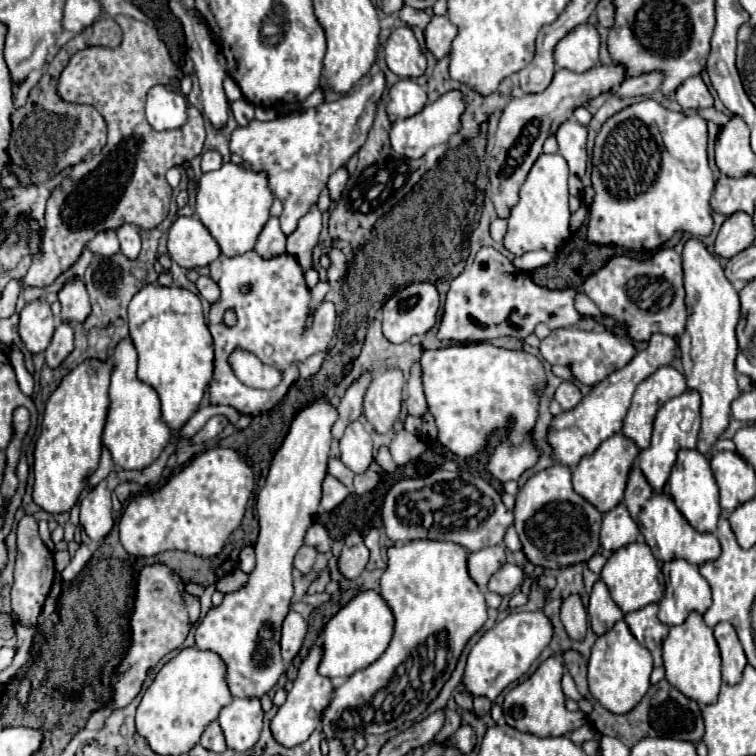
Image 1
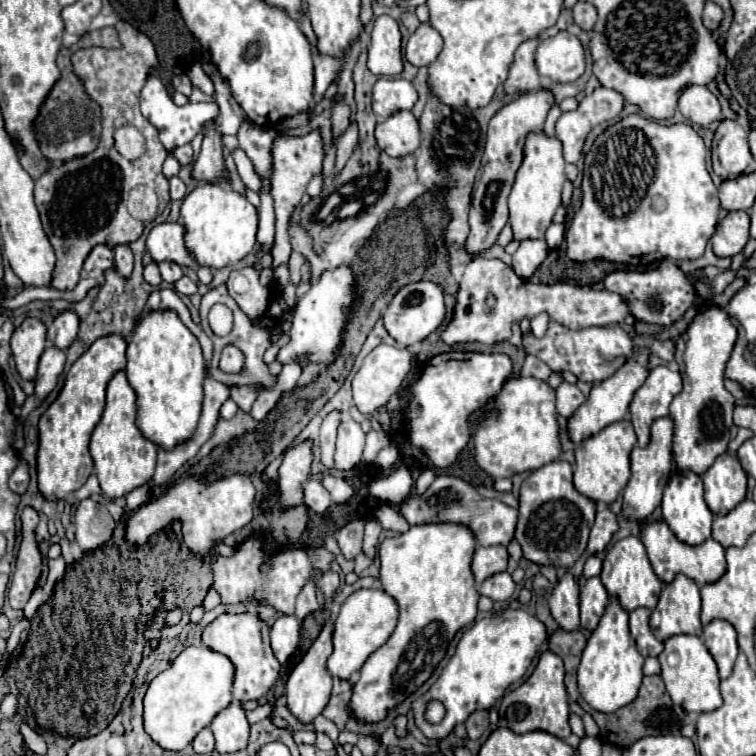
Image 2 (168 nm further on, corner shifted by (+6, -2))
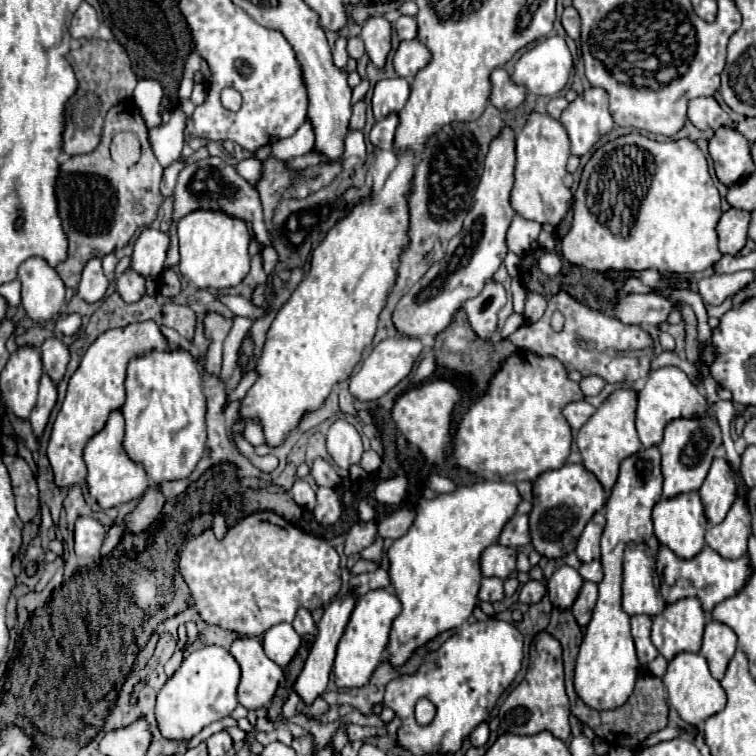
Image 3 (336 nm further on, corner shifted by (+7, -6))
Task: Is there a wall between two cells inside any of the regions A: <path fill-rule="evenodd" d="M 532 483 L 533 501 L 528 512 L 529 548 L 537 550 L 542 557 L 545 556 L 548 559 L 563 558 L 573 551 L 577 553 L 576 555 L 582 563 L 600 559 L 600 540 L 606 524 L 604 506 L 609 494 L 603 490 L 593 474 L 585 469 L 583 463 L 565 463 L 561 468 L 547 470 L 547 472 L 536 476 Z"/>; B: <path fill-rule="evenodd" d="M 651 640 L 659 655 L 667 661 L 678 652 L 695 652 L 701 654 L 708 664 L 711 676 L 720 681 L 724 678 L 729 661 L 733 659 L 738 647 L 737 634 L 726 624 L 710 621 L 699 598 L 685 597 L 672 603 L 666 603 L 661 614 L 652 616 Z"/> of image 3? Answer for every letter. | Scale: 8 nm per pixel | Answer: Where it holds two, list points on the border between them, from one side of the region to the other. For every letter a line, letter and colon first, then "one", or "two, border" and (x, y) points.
A: two, border (603, 511), (597, 511), (588, 520), (576, 539), (574, 550)
B: two, border (708, 619), (703, 629), (699, 652)

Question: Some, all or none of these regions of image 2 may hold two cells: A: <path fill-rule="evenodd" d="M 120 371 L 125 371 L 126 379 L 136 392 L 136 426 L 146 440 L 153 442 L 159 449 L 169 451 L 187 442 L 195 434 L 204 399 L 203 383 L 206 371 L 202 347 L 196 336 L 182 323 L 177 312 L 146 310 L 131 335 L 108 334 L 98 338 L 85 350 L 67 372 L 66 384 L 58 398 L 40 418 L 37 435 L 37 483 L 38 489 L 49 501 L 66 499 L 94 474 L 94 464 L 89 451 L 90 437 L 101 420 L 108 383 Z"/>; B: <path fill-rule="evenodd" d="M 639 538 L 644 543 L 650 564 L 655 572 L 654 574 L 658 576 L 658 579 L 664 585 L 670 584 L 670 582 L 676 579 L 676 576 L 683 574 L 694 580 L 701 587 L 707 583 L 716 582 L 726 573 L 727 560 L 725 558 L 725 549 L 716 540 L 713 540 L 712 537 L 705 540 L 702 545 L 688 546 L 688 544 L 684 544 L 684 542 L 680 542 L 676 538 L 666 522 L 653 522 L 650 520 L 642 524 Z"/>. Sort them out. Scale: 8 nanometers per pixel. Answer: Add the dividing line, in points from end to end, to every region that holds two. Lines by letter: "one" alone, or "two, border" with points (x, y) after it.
A: two, border (128, 336), (126, 338), (125, 370)
B: one

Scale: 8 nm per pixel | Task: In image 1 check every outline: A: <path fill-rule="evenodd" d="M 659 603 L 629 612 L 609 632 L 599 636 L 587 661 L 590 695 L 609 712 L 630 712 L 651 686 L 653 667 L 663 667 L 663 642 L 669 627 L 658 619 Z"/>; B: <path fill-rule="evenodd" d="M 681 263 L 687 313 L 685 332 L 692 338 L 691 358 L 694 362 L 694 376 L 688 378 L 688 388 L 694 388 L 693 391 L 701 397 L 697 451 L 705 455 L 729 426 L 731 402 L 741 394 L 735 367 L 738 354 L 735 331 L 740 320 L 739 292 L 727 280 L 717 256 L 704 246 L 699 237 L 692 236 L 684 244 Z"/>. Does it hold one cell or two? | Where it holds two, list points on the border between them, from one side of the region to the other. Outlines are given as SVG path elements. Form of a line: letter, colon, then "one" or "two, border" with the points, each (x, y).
A: two, border (623, 620), (627, 623), (627, 628), (631, 635), (649, 652), (653, 666)
B: one

